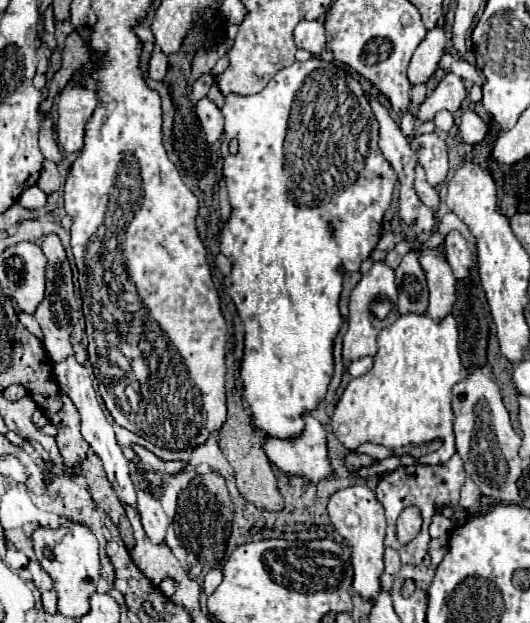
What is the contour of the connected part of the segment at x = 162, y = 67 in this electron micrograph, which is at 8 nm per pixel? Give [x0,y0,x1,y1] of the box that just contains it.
[149,50,167,80]

